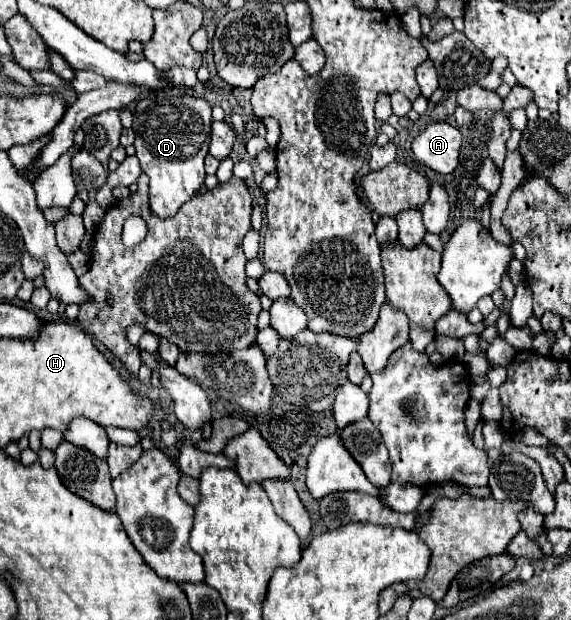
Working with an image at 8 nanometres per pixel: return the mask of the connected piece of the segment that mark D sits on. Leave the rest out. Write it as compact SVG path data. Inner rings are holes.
M165 95L137 101L133 133L143 173L149 175L149 209L165 219L187 203L205 181L205 155L209 151L211 105L193 95Z

